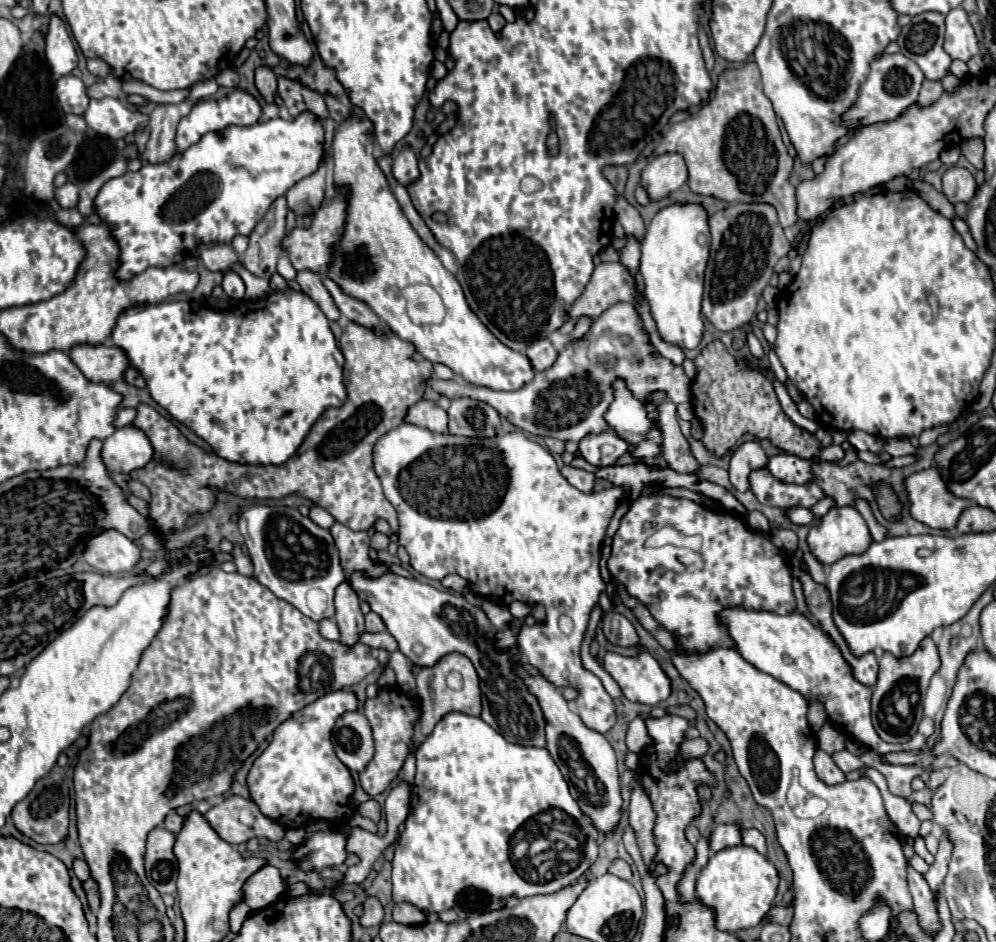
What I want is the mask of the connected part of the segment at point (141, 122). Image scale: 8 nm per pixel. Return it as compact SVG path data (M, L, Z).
M92 99L86 113L82 115L86 125L110 139L124 139L128 133L134 133L136 127L146 127L148 117L128 109L120 99Z

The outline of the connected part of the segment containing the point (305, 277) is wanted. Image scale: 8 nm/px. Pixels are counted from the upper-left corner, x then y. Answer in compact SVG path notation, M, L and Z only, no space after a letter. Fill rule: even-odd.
M304 269L302 273L296 273L296 281L302 287L302 291L320 305L320 309L324 311L324 315L330 321L338 321L340 311L334 305L334 299L330 297L328 289L322 285L322 277L318 277L318 273L306 273L306 269Z

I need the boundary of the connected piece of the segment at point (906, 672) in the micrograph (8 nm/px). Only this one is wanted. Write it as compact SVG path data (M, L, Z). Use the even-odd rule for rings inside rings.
M932 637L922 639L918 649L910 657L890 657L890 653L884 653L880 657L878 683L872 695L872 723L876 733L884 741L906 743L912 737L918 721L916 719L918 711L922 711L922 701L926 695L930 677L938 671L938 667L940 667L940 657Z

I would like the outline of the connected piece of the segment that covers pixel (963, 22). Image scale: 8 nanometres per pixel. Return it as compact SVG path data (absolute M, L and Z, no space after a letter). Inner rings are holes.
M956 7L946 15L944 49L952 59L960 59L960 61L968 61L970 57L980 53L980 43L974 35L968 13L962 7Z

